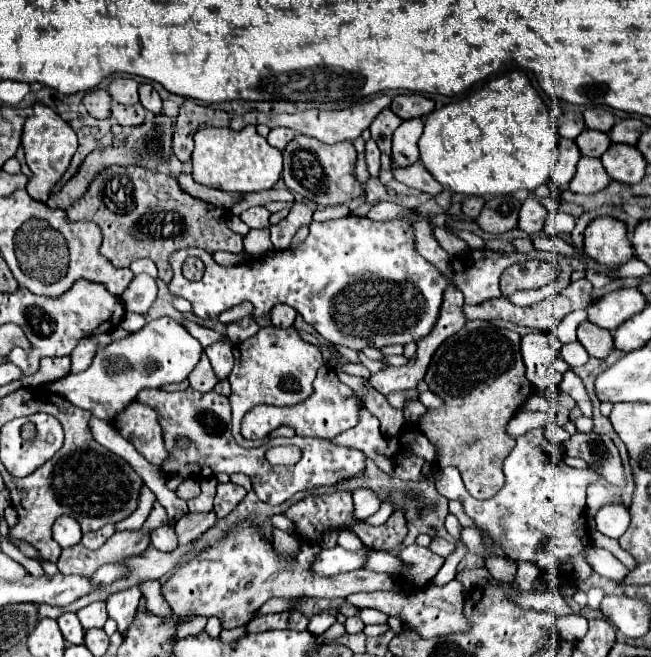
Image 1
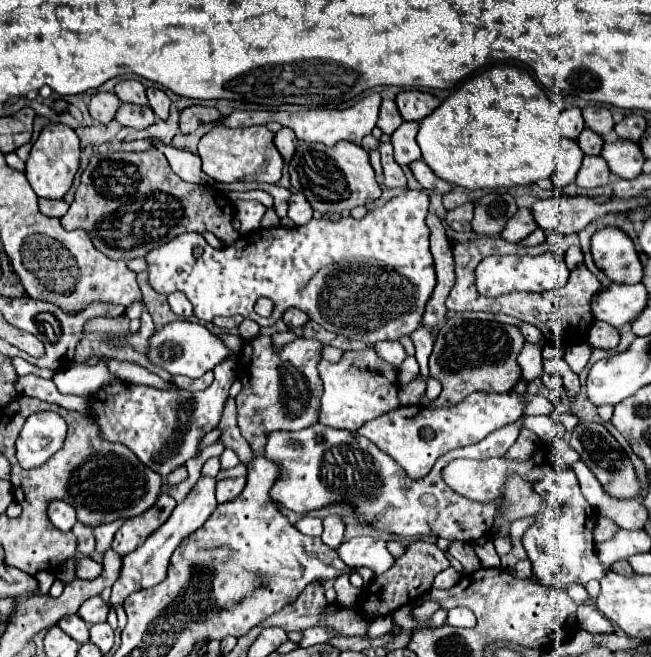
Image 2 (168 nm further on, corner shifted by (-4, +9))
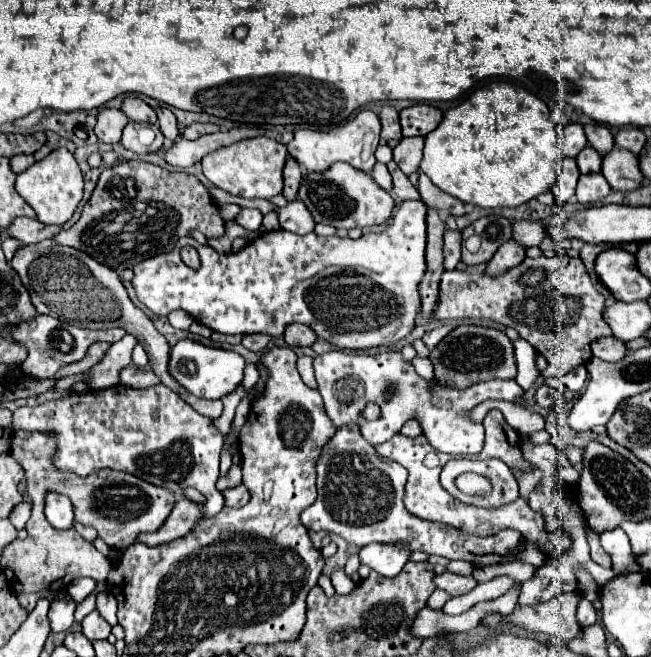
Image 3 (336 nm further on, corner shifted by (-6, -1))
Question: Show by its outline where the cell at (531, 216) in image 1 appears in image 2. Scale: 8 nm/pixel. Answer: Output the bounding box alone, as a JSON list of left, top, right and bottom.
[500,208,536,244]

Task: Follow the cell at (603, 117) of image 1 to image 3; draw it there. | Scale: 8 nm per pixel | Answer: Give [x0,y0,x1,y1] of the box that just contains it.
[584,122,614,156]

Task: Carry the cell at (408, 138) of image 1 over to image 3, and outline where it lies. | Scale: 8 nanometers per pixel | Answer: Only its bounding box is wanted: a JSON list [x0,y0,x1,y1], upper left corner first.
[394,136,424,176]

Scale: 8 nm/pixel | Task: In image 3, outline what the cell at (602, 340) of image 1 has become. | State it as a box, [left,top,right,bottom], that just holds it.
[592,336,626,362]

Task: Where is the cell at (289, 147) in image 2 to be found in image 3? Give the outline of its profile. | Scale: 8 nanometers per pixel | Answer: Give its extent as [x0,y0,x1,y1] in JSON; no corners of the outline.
[282,158,302,200]

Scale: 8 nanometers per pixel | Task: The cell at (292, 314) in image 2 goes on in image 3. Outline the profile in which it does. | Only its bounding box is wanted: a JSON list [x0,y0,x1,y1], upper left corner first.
[284,324,316,346]

